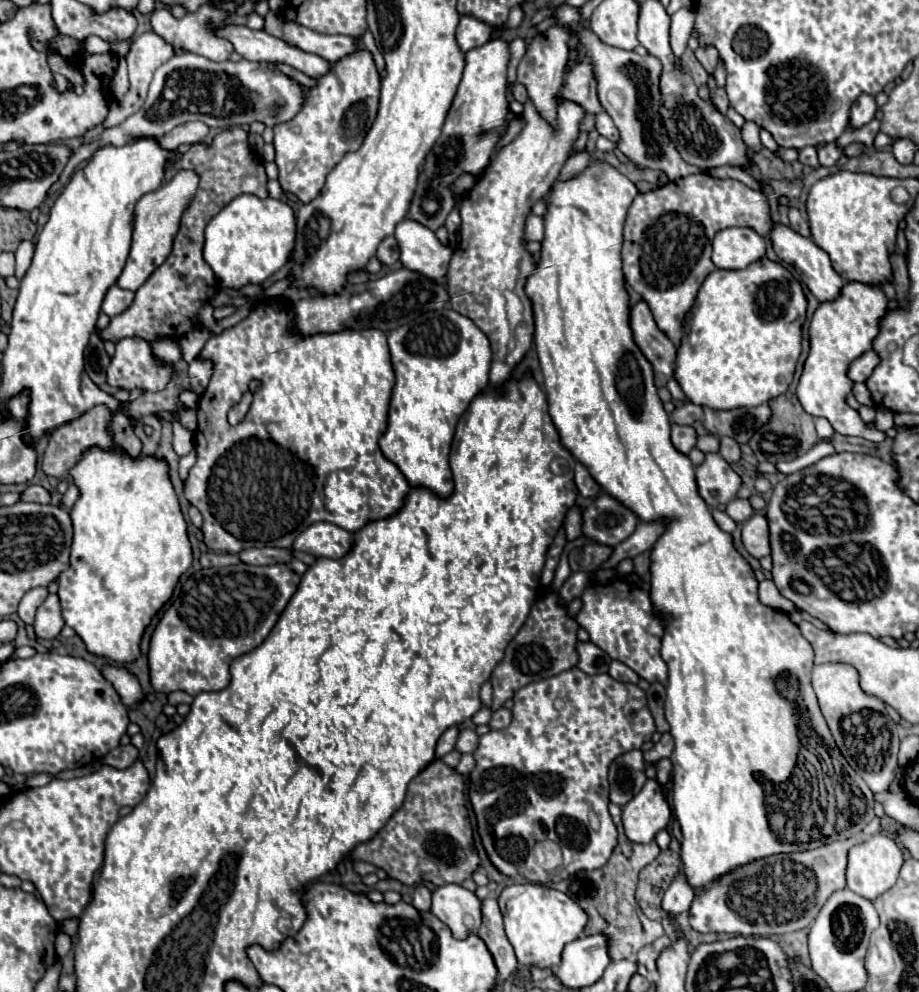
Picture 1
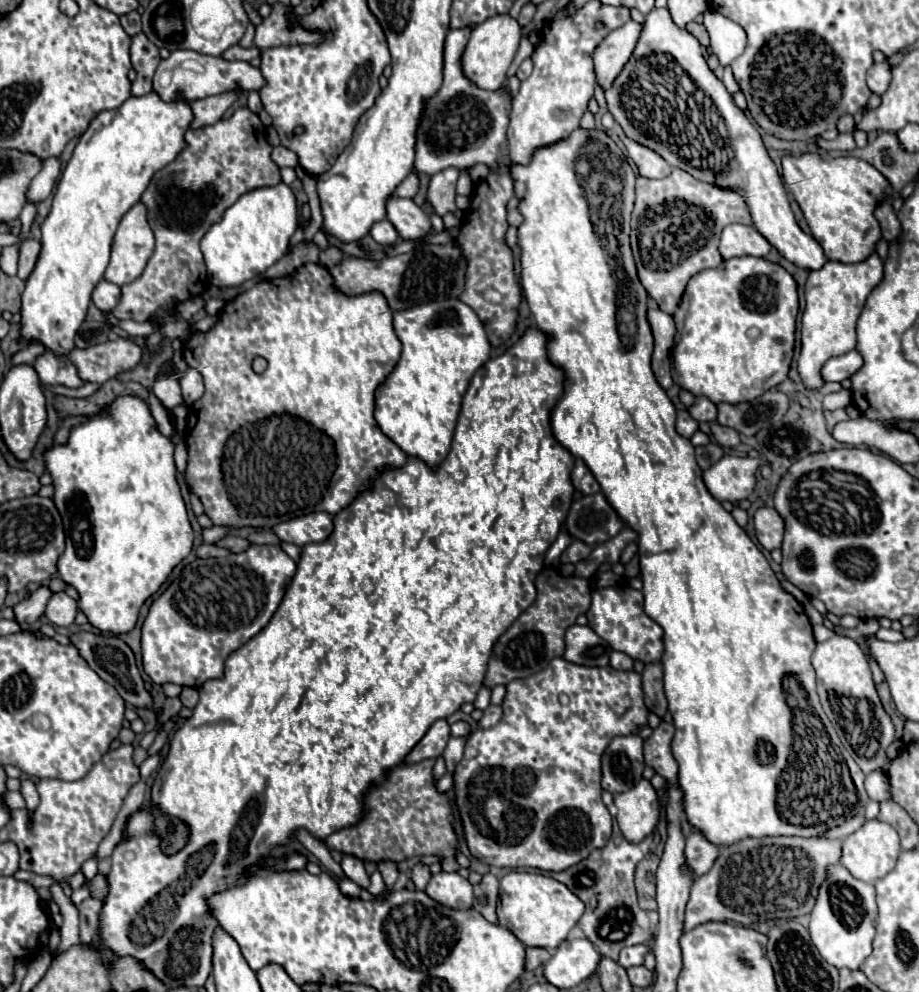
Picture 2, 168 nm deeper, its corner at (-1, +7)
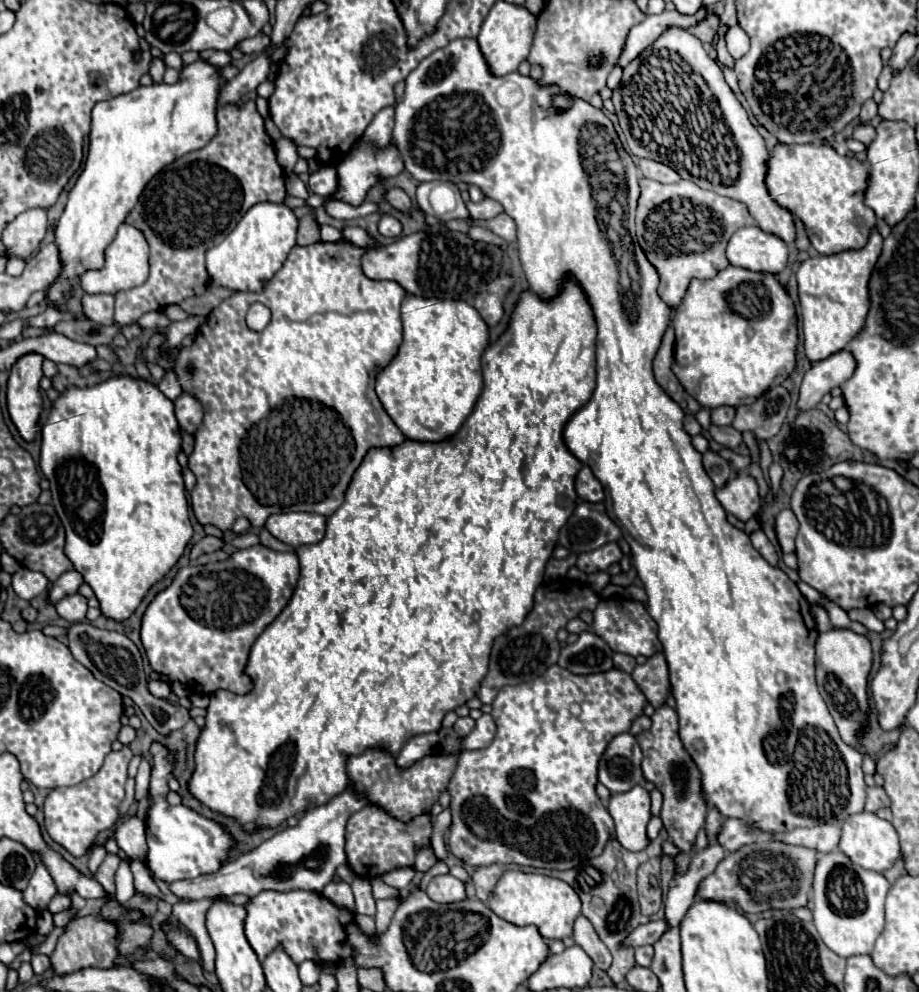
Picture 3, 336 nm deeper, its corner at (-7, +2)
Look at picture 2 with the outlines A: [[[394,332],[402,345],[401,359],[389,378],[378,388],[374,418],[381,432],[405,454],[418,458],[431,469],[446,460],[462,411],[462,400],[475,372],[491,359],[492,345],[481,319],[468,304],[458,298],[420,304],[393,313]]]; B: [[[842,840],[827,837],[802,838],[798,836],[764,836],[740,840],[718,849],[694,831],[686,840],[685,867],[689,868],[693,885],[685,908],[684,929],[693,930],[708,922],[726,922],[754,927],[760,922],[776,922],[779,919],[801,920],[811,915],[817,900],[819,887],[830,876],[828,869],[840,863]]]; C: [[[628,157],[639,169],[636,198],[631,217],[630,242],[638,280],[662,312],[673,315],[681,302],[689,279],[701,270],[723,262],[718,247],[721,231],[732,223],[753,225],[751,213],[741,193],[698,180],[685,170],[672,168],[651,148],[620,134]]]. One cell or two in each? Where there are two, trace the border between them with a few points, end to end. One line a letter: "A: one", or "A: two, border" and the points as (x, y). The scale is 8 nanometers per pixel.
A: one
B: two, border (719, 849), (708, 871), (694, 880)
C: two, border (673, 168), (662, 178), (641, 177)

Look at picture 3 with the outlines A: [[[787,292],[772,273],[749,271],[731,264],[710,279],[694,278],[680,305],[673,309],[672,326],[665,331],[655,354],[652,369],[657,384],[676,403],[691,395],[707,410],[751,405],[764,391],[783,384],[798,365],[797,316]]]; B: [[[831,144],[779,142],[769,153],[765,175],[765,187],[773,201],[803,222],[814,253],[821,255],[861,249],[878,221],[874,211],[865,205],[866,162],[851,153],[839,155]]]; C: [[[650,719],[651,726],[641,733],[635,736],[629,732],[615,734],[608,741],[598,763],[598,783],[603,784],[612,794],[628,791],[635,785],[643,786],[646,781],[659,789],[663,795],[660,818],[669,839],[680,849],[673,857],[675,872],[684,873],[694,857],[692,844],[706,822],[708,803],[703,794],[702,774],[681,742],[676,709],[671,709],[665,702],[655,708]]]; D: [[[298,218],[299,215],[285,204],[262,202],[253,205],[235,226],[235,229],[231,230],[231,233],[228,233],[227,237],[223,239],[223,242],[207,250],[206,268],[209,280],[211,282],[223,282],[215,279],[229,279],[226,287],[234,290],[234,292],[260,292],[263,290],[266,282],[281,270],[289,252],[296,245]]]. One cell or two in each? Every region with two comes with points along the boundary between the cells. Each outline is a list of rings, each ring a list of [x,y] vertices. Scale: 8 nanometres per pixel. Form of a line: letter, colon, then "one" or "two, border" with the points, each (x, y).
A: two, border (672, 326), (675, 337), (671, 369), (682, 389), (687, 394)
B: one
C: two, border (635, 736), (636, 743), (642, 753), (639, 768), (645, 781)
D: one

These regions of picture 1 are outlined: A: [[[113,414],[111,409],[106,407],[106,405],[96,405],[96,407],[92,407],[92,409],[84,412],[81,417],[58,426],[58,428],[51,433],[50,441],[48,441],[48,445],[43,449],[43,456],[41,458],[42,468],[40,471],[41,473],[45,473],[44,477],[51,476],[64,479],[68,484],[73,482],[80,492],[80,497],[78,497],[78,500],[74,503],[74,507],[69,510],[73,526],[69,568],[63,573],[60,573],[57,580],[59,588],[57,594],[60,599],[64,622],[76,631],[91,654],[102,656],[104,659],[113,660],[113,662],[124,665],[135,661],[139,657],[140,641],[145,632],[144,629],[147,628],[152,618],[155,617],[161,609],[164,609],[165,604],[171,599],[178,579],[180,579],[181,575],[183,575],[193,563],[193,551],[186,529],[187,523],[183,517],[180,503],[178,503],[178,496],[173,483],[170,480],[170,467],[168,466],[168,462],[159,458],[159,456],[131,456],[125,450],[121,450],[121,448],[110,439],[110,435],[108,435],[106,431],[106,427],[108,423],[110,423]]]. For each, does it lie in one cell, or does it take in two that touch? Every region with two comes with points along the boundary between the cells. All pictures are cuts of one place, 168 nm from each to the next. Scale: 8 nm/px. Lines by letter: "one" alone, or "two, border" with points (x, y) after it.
A: two, border (117, 447), (89, 446), (68, 470), (71, 482)

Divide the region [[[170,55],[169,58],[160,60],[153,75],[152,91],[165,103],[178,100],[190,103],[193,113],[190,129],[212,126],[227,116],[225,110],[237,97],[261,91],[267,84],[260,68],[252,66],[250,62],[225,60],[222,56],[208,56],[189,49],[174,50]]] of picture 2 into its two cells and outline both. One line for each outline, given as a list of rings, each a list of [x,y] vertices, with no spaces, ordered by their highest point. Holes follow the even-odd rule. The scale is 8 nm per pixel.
[[[189,49],[174,50],[170,55],[169,58],[160,60],[152,80],[152,91],[165,103],[178,100],[193,103],[195,100],[236,91],[247,95],[250,92],[261,91],[267,84],[260,68],[252,66],[250,62],[225,60],[222,56],[208,56]]]
[[[226,92],[220,96],[210,96],[208,99],[195,100],[190,103],[193,120],[190,123],[190,129],[199,129],[204,126],[212,126],[216,122],[227,116],[225,112],[237,97],[241,98],[242,94],[236,92]]]

